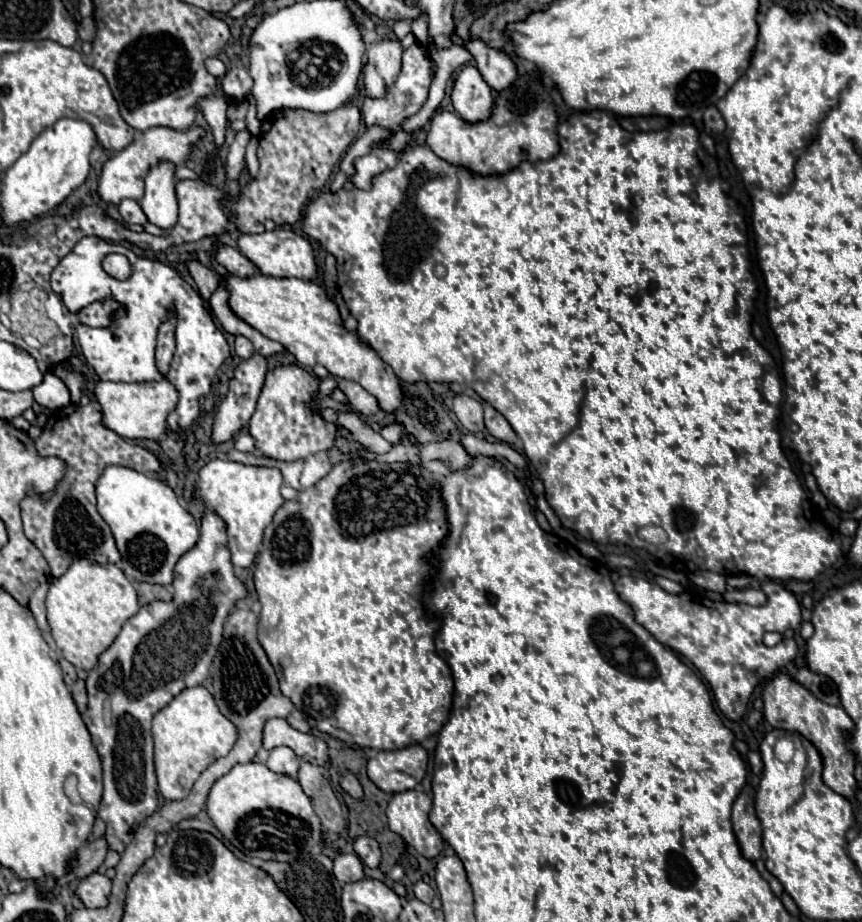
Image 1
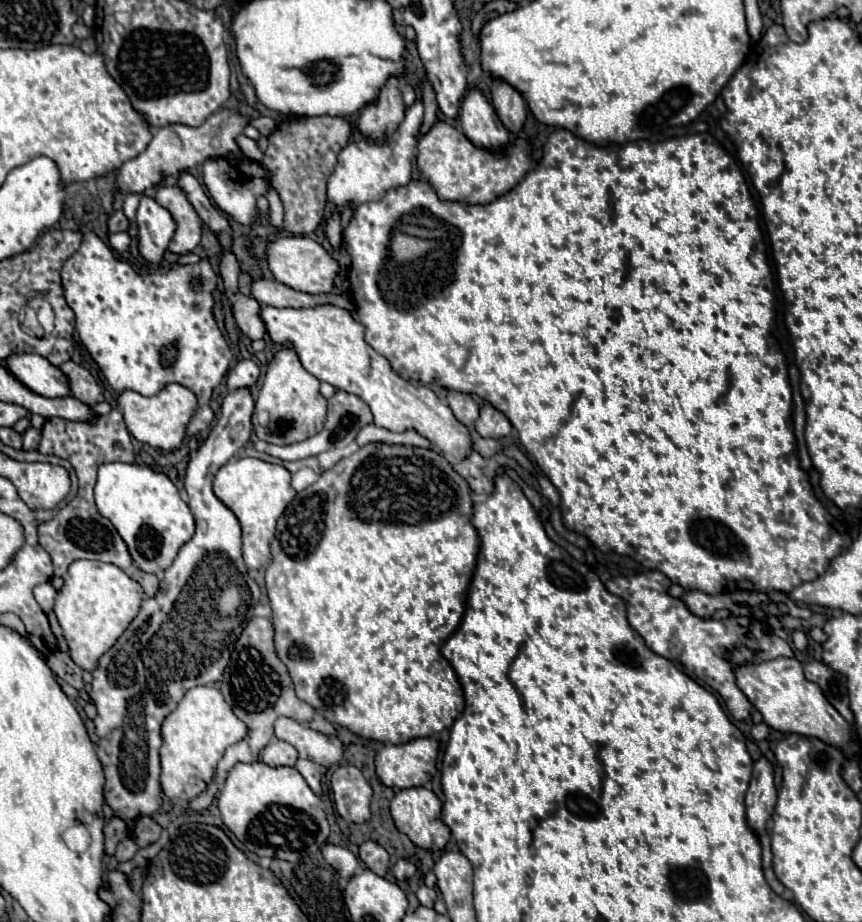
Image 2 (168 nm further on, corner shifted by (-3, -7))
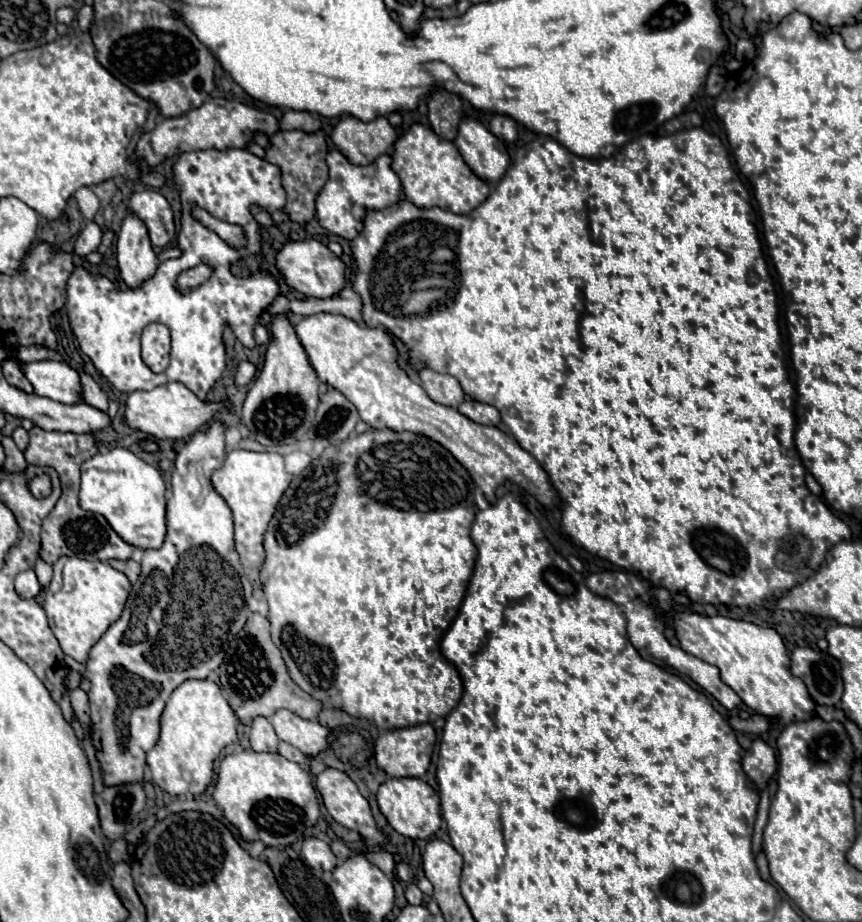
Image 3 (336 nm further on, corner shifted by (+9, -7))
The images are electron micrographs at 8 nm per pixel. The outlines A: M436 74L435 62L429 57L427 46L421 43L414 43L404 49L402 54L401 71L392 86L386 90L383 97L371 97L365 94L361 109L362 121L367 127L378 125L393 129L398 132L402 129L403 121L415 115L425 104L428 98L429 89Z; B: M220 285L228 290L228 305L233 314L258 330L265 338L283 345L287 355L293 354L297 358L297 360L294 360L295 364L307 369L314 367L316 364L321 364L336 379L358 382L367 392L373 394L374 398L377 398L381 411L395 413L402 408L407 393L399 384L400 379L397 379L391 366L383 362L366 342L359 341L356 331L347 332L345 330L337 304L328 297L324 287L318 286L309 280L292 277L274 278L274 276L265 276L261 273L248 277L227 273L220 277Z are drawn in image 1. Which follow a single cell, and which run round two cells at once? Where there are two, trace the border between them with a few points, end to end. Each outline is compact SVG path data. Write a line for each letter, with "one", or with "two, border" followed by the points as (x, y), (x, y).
A: one
B: one

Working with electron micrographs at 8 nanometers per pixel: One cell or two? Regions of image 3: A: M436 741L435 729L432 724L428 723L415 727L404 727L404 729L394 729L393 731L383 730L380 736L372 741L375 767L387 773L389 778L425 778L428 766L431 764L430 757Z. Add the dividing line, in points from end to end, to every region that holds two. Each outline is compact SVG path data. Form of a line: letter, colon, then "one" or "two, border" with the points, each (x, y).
A: one

